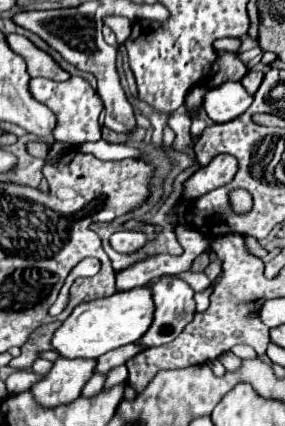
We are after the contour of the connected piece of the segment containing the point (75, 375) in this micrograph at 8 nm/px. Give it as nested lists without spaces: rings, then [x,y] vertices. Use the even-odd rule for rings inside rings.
[[[57,359],[51,373],[39,381],[31,393],[43,407],[67,405],[81,397],[83,385],[95,373],[95,361],[91,359]]]

